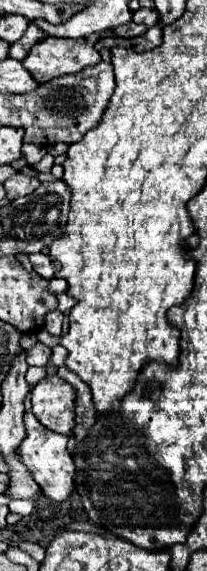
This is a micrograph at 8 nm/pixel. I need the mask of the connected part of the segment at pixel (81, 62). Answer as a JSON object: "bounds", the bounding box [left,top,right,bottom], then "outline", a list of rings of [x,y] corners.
{"bounds":[22,34,100,82],"outline":[[[98,34],[82,38],[46,38],[32,46],[22,64],[38,82],[78,74],[80,70],[100,62],[100,54],[94,48],[98,38]]]}

